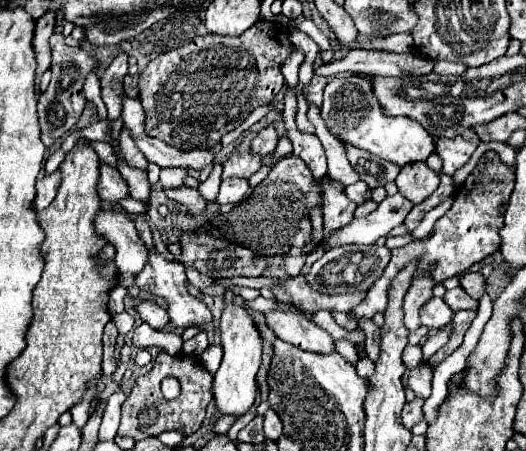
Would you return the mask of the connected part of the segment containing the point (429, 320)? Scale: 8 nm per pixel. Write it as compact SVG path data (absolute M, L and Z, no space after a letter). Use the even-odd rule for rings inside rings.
M433 297L421 309L421 327L427 327L427 329L445 327L451 319L453 319L453 311L447 309L443 299L439 299L439 297Z

